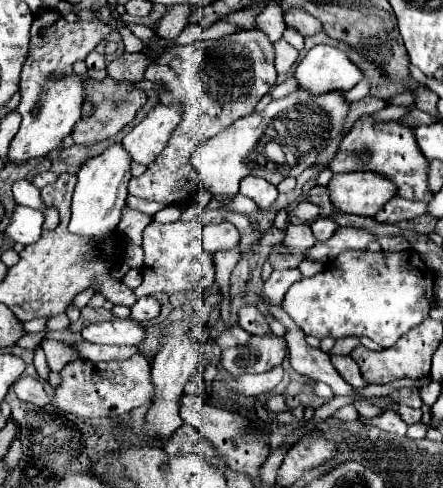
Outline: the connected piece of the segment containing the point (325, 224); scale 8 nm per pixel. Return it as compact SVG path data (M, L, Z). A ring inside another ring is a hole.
M317 219L311 223L311 229L313 229L313 235L317 241L329 241L337 227L339 225L333 219Z

